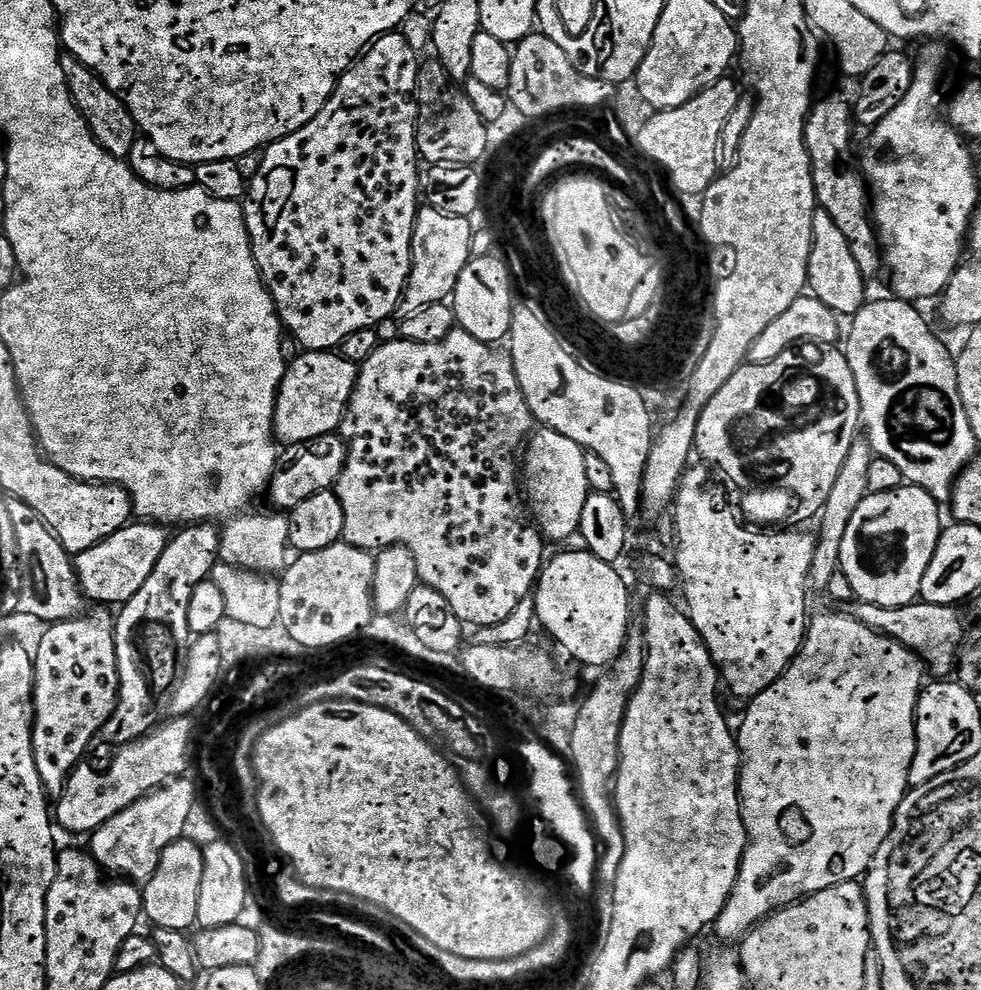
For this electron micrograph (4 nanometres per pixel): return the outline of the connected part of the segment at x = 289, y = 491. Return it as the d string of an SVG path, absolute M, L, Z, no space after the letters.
M336 434L310 438L301 444L287 445L279 453L276 469L266 489L267 499L272 499L271 507L288 514L292 509L302 506L306 498L314 498L314 494L335 489L347 457L348 446Z

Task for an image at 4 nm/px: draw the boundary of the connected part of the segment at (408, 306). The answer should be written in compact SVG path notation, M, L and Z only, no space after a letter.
M431 206L421 207L416 213L416 229L412 239L412 269L408 275L408 287L400 301L399 311L404 314L417 312L431 304L445 303L451 297L458 282L458 274L472 259L473 221L466 216L439 212Z

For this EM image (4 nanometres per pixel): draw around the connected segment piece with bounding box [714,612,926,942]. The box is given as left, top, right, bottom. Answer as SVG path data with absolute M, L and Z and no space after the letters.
M824 612L821 616L813 615L804 636L804 647L796 655L792 665L762 694L747 701L748 713L744 716L740 728L738 724L738 743L740 745L740 809L748 835L748 845L740 863L740 873L734 882L734 890L728 895L722 914L718 914L714 925L716 936L720 940L739 942L756 927L760 921L812 896L818 890L838 886L842 882L859 881L867 873L874 854L886 842L896 817L896 811L910 791L908 775L916 753L916 703L925 687L926 669L906 646L894 642L889 636L883 636L869 628L863 628L855 619L843 620L840 616L831 616Z

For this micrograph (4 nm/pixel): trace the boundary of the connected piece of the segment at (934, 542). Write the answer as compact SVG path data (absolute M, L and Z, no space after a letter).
M913 484L889 492L874 492L865 497L846 527L839 565L839 571L850 578L850 586L859 603L893 608L920 600L926 566L930 566L930 558L934 558L934 550L938 550L938 538L942 531L940 508L941 505L930 493Z

